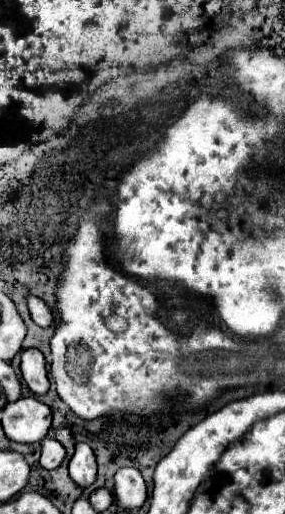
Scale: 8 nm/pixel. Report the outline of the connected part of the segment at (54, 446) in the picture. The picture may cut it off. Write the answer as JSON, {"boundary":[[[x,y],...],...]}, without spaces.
{"boundary":[[[43,439],[41,441],[41,459],[39,459],[39,463],[45,469],[57,469],[59,463],[63,461],[63,457],[65,457],[65,449],[59,441],[55,441],[55,439]]]}

